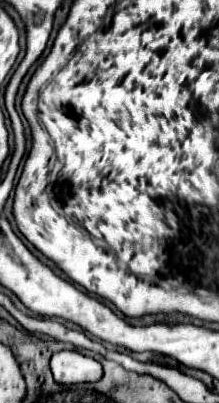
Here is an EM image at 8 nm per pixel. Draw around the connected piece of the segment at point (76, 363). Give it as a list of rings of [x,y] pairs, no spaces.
[[[60,351],[52,357],[52,373],[54,381],[62,385],[76,385],[76,383],[94,383],[102,377],[102,365],[78,351]]]

